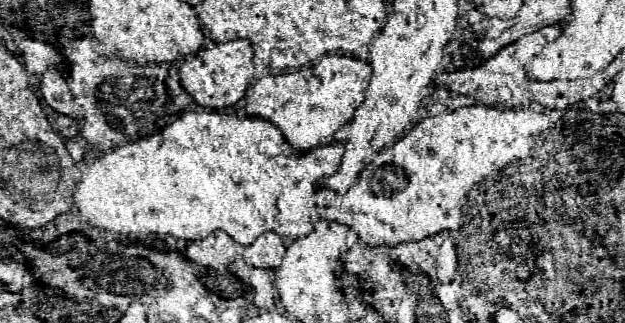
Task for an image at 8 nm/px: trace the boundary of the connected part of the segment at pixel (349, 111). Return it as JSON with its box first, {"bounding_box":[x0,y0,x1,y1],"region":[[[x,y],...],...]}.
{"bounding_box":[245,56,372,150],"region":[[[324,56],[314,66],[280,76],[266,76],[245,93],[246,115],[276,126],[286,142],[310,150],[318,140],[330,136],[340,124],[350,122],[362,106],[372,68],[352,56]]]}

